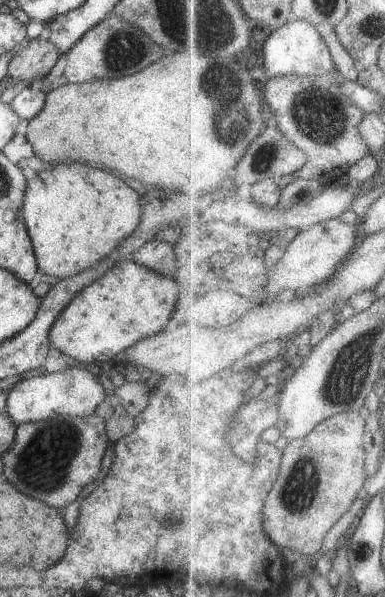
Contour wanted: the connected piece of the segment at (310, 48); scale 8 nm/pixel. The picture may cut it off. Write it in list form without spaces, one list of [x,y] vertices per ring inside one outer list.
[[[293,18],[280,29],[269,32],[270,36],[264,48],[268,80],[283,74],[315,76],[315,74],[329,74],[335,70],[335,58],[331,54],[330,43],[323,38],[316,24]]]

